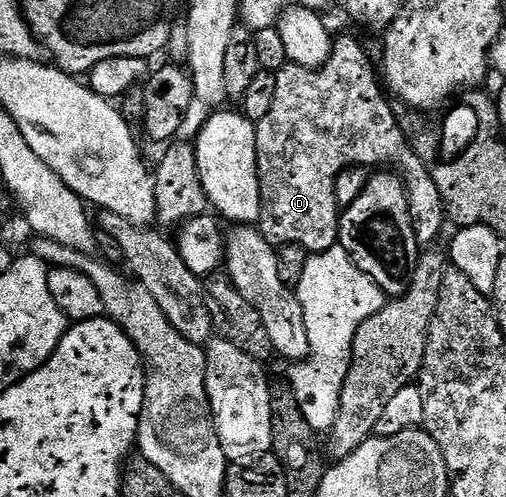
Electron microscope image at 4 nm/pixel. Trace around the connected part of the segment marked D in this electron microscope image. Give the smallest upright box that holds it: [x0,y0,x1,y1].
[255,36,445,254]

